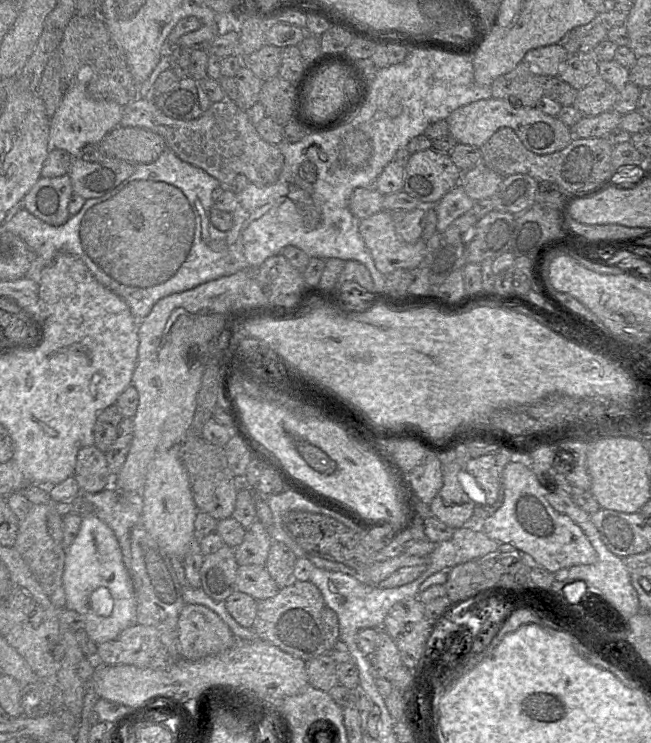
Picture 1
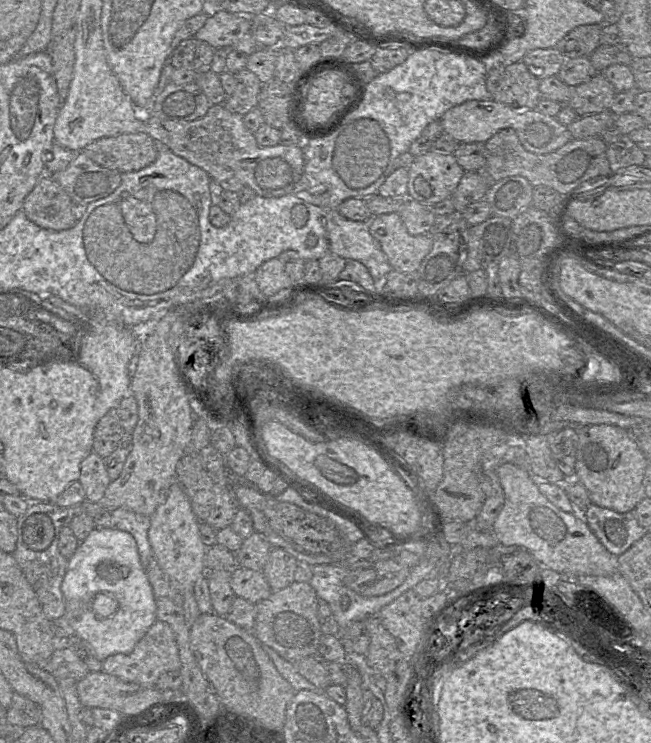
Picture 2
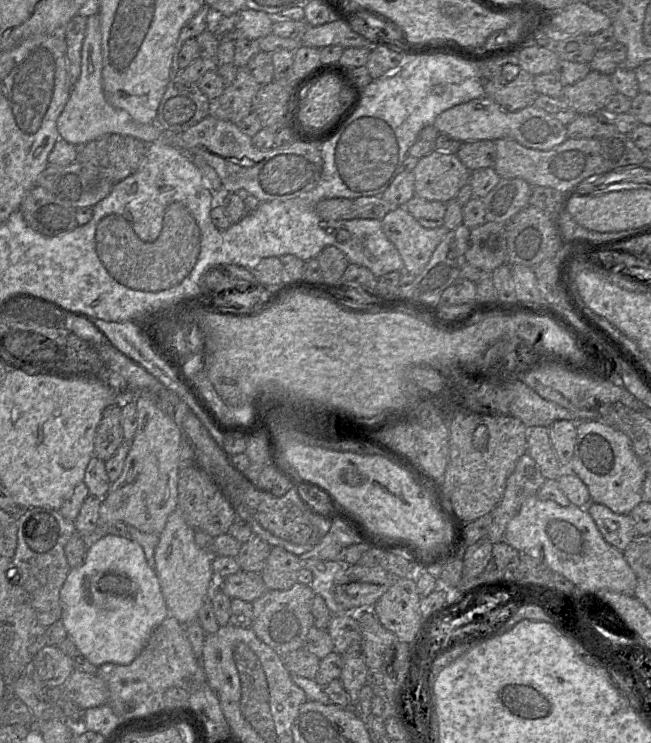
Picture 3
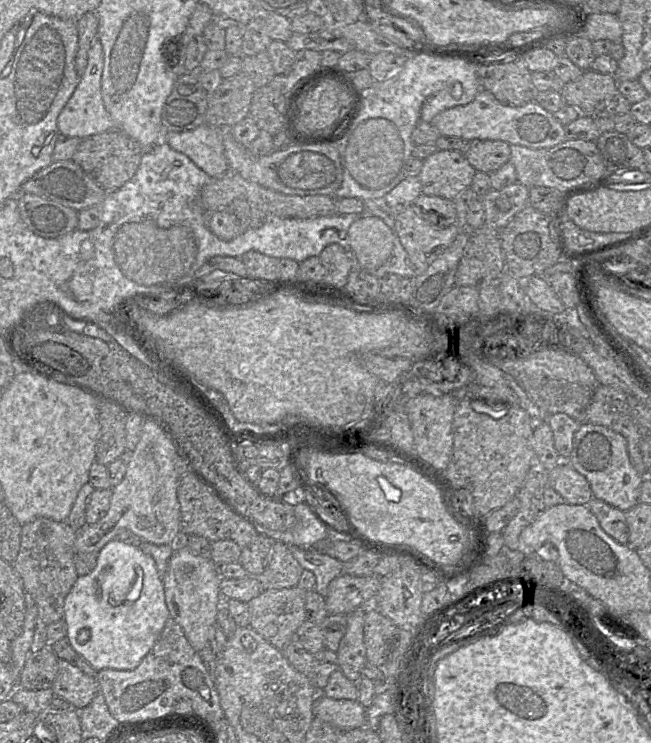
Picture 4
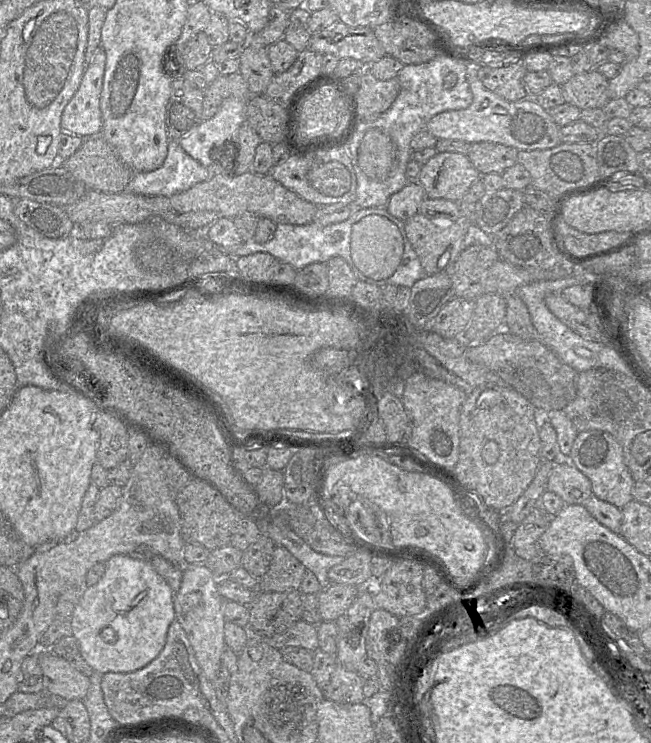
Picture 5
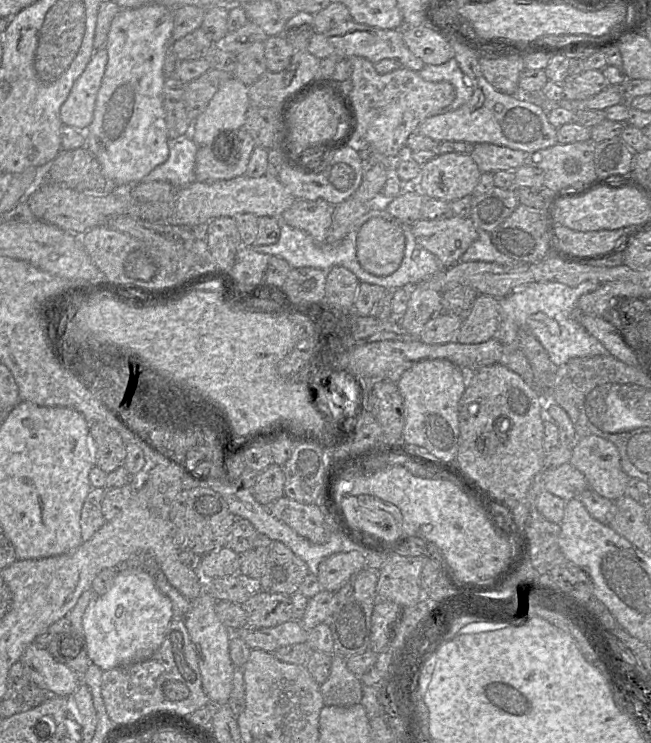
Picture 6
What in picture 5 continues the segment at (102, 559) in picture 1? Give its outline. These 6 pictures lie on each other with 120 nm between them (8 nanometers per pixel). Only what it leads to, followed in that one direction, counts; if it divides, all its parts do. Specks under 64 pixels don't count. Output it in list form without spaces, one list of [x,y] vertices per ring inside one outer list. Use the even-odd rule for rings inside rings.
[[[114,555],[106,562],[106,571],[93,586],[86,587],[71,617],[72,635],[79,642],[83,659],[103,675],[108,672],[129,673],[144,668],[162,651],[170,624],[176,619],[174,593],[168,583],[143,560],[130,555]]]

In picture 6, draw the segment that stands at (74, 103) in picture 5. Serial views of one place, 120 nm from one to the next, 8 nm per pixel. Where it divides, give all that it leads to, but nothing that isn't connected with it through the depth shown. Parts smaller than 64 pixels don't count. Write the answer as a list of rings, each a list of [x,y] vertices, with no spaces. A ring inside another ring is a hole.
[[[96,50],[60,108],[64,125],[85,132],[94,117],[97,94],[107,64],[107,50]]]

